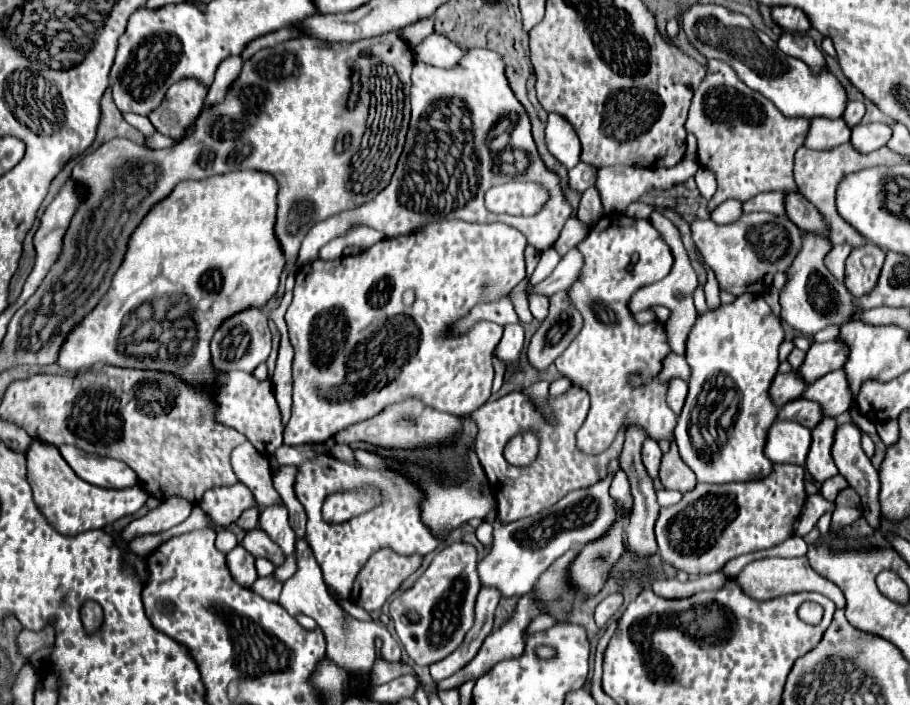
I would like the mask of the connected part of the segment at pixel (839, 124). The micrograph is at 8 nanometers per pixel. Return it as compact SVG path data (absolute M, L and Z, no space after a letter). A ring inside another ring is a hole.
M814 118L804 146L822 150L822 148L834 148L838 144L846 144L846 142L850 142L850 128L842 118L836 118L836 120Z

